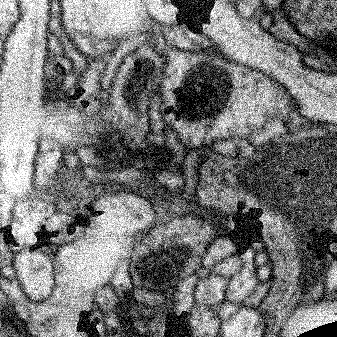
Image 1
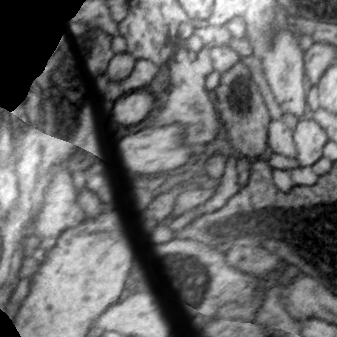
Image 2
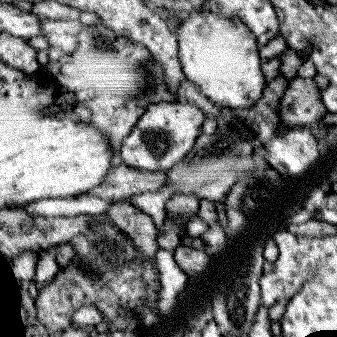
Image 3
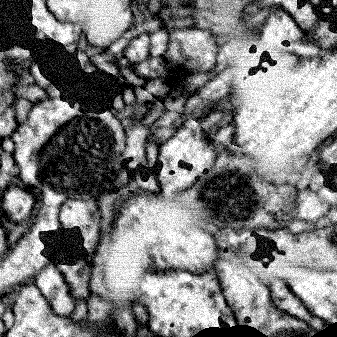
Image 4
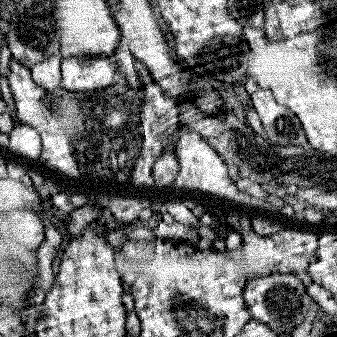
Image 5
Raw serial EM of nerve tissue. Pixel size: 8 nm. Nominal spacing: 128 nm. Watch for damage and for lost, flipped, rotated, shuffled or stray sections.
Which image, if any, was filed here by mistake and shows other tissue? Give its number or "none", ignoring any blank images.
5

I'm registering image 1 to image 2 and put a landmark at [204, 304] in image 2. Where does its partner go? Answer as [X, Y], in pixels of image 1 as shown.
[227, 93]

